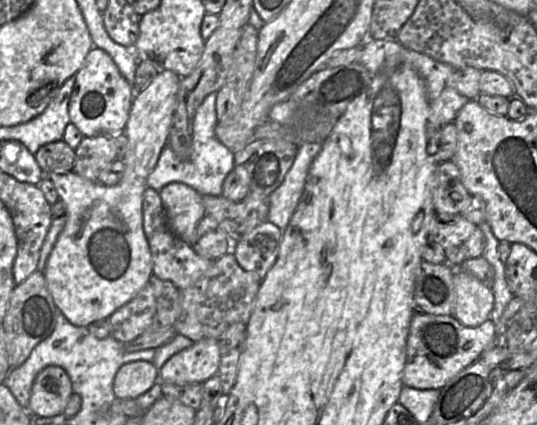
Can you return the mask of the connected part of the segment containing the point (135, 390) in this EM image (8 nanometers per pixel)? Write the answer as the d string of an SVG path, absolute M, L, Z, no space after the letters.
M129 362L117 371L113 380L113 392L118 399L136 399L156 383L159 383L158 369L152 362Z

